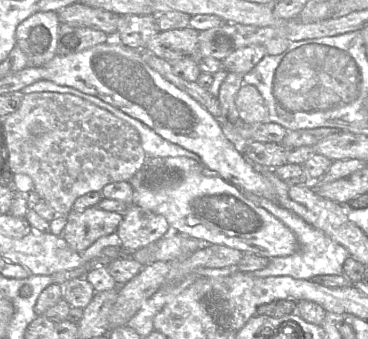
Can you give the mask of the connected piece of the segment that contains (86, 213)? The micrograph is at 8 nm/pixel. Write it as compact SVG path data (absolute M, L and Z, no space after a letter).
M98 206L67 214L62 237L74 251L83 253L98 238L117 231L123 215Z

